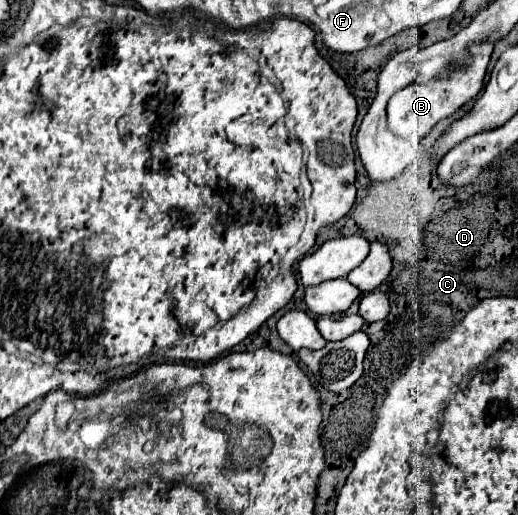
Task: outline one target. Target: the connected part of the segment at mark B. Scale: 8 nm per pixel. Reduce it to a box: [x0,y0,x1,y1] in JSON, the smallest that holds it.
[388,44,492,140]

